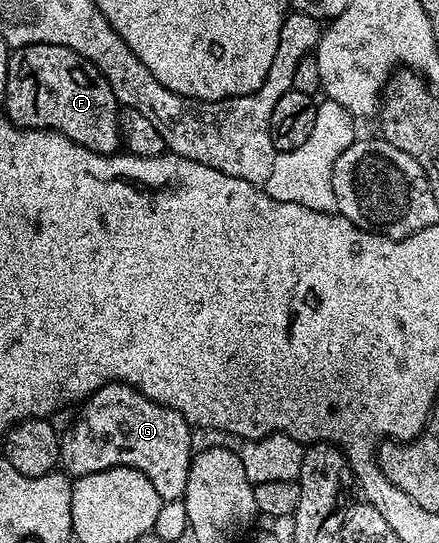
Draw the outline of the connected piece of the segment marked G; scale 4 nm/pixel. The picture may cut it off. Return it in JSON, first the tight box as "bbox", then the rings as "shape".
{"bbox":[58,382,194,500],"shape":[[[117,382],[98,388],[80,409],[80,416],[58,443],[58,463],[69,476],[133,467],[150,479],[162,500],[183,500],[194,456],[194,431],[182,413],[146,398],[129,383]]]}

